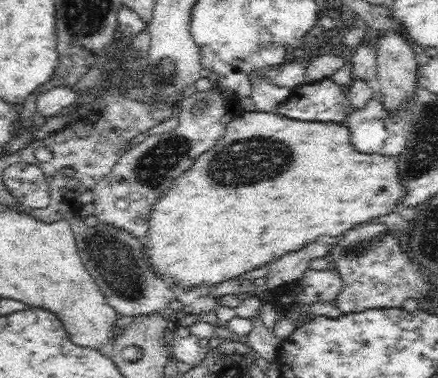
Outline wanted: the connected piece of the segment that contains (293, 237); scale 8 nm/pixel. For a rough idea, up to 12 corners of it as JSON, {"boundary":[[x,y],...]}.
{"boundary":[[238,109],[154,204],[152,269],[213,286],[405,187],[335,122]]}

